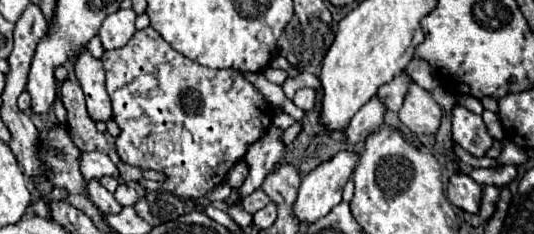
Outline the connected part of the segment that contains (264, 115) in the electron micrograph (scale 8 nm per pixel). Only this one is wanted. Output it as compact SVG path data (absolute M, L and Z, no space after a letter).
M151 26L135 32L135 36L117 50L109 50L101 58L107 72L107 92L113 102L113 120L119 126L115 148L125 164L141 170L165 172L163 182L139 180L143 188L163 188L181 198L203 198L215 186L227 180L229 170L245 158L249 144L255 144L273 122L273 106L257 92L249 80L237 70L205 68L177 50L173 50Z

